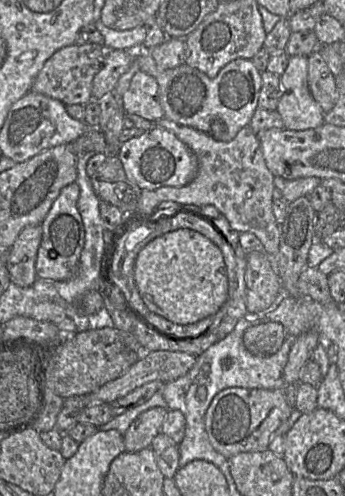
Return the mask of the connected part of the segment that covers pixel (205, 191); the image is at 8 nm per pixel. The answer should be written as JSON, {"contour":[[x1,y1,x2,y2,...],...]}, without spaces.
{"contour":[[166,117,155,122,156,127,172,132,187,145,197,158,195,177,180,187,163,186,142,190,136,209,130,213,150,216,168,205,212,205,226,217,231,228,239,233,250,232,261,242,262,250,274,258,280,245,280,226,276,222,272,204,275,176,268,169,260,141,250,126,242,128,236,137,223,142,192,127,177,124]]}

